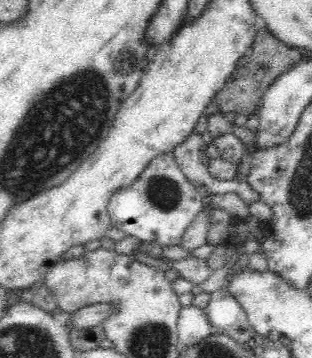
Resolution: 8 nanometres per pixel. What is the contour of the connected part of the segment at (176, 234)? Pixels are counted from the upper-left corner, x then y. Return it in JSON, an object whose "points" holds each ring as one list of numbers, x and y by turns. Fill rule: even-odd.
{"points":[[172,151,156,156,128,187,114,192,107,202,107,214,112,227,127,237,162,248,179,247,183,236,203,208,203,195,179,168]]}

